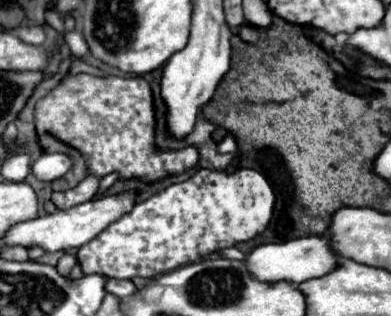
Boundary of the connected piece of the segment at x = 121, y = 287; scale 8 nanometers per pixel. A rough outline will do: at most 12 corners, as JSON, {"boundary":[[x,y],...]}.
{"boundary":[[106,279],[108,293],[126,299],[136,293],[132,281]]}

